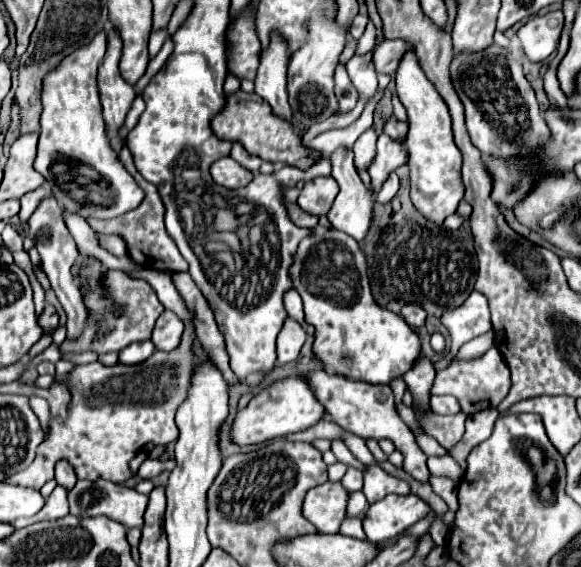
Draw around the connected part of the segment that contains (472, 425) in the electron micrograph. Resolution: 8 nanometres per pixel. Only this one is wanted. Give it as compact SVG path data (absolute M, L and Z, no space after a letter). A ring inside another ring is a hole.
M483 410L479 414L471 414L467 418L467 426L465 426L465 434L463 438L449 450L449 454L453 458L457 458L457 464L465 470L465 460L469 456L469 452L481 444L491 432L493 432L493 424L497 420L497 410Z

